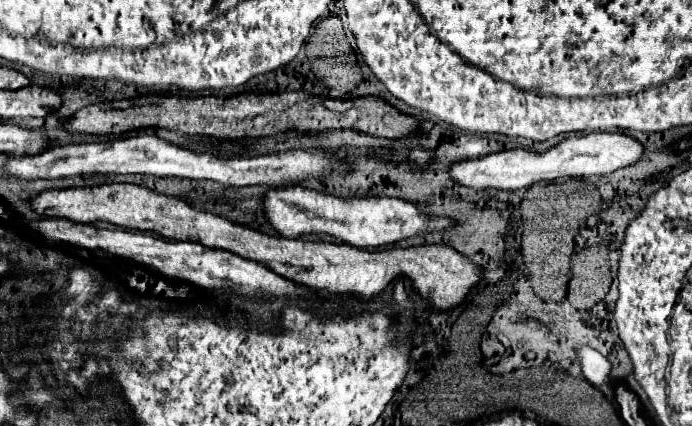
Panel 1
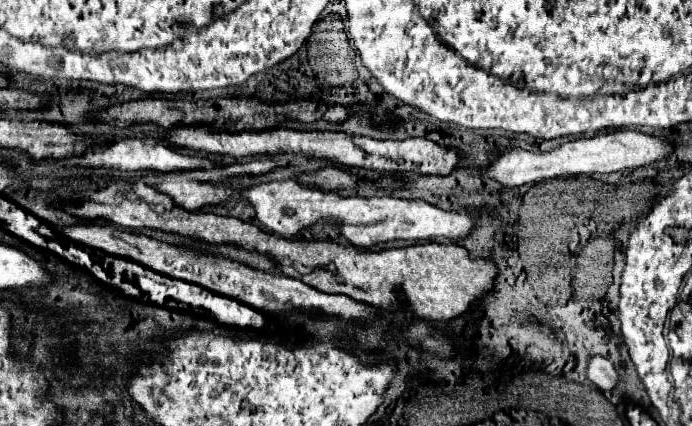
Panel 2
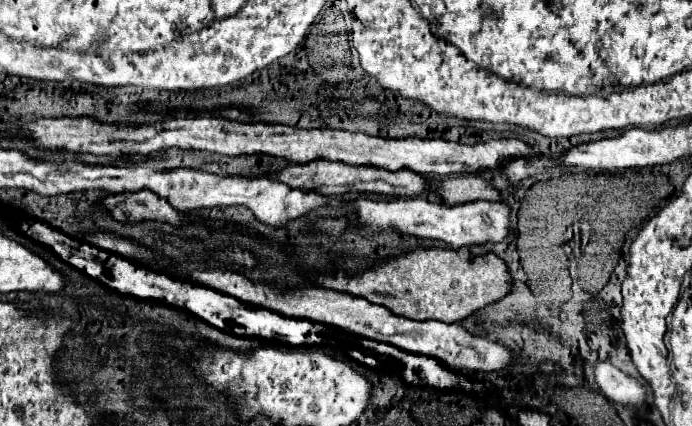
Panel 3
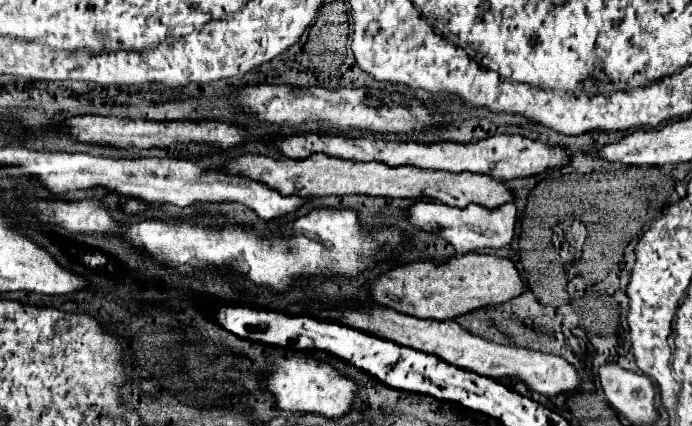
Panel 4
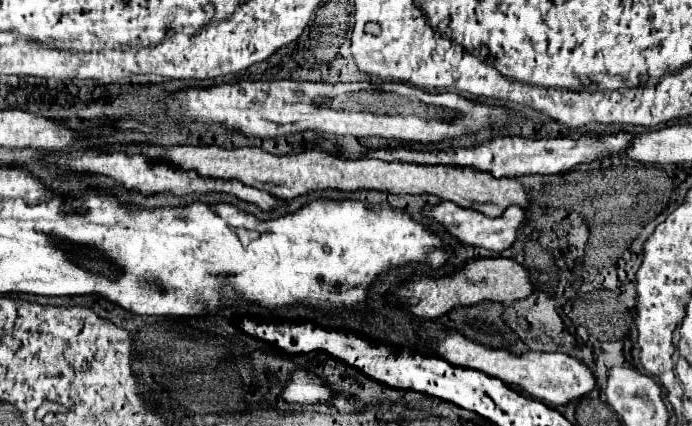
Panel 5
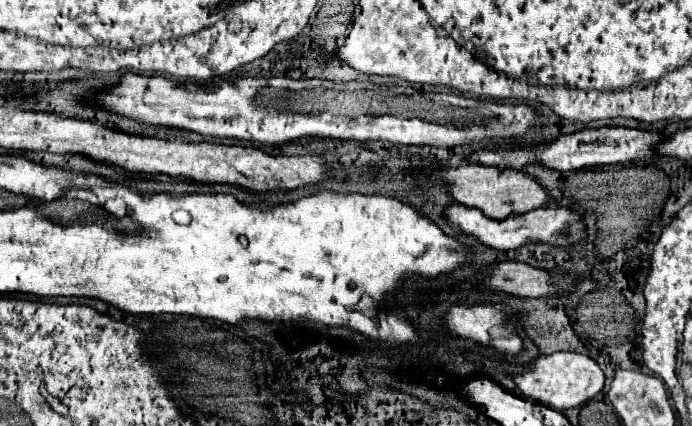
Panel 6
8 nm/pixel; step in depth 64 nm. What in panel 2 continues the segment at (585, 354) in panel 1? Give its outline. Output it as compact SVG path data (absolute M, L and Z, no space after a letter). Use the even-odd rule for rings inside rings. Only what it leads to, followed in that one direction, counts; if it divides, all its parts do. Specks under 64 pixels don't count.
M592 356L588 360L588 366L586 366L586 378L596 384L602 392L614 388L618 384L618 378L616 378L616 368L614 364L604 358L604 356Z

